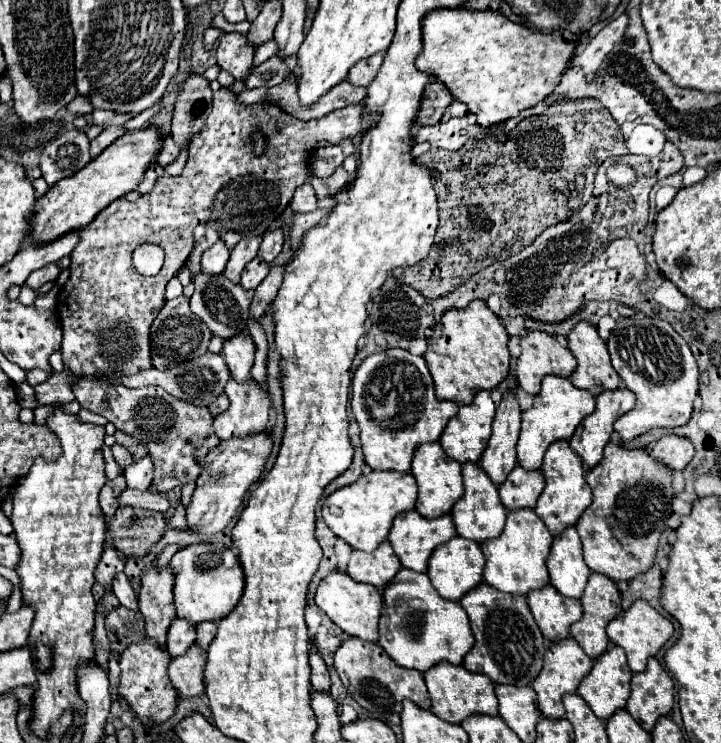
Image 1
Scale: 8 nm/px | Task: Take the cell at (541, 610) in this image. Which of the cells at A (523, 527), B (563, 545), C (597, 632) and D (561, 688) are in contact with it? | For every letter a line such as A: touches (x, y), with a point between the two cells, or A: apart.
A: touches (537, 588)
B: touches (562, 594)
C: touches (579, 618)
D: touches (558, 639)

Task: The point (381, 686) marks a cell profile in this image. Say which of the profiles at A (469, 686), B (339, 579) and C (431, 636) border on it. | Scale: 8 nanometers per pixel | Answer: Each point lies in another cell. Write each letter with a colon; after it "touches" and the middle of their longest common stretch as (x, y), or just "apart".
A: touches (427, 690)
B: touches (363, 639)
C: touches (395, 661)

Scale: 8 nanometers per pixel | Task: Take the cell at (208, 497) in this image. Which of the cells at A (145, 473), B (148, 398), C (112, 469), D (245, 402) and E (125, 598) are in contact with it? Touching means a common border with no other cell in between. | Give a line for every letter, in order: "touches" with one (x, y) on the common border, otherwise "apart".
A: apart
B: touches (205, 460)
C: apart
D: touches (244, 437)
E: apart

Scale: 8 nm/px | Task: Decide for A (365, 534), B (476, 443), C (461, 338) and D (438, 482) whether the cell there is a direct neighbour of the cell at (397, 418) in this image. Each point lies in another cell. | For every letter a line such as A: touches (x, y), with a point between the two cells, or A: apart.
A: touches (391, 469)
B: touches (447, 422)
C: touches (434, 385)
D: touches (417, 448)

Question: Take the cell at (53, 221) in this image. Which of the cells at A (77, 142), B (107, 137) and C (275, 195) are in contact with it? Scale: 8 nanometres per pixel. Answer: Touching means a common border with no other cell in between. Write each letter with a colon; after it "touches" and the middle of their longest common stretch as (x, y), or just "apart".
A: touches (71, 175)
B: touches (109, 144)
C: touches (99, 212)

